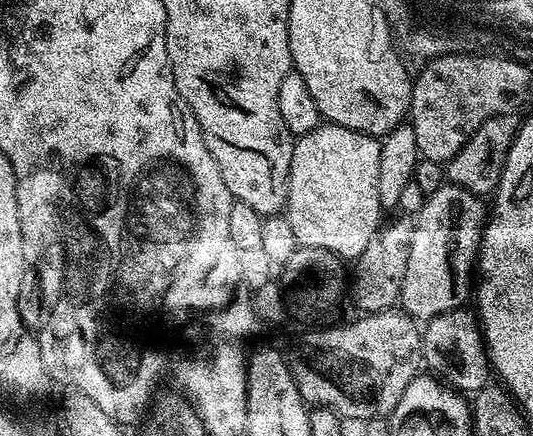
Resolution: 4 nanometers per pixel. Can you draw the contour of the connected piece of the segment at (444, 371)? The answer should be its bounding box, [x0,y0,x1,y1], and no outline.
[422,308,492,396]

